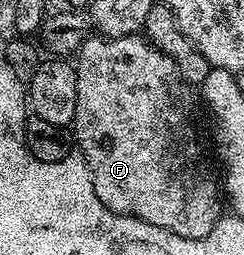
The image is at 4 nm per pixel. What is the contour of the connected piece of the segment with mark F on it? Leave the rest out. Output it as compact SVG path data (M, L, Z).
M139 34L127 35L121 39L106 39L103 37L88 37L80 44L74 55L74 66L76 68L76 88L78 89L78 101L74 105L74 117L70 124L71 134L74 136L74 143L78 146L78 154L84 158L88 166L88 172L92 175L94 193L103 207L116 215L132 215L143 223L174 233L183 239L201 239L206 237L214 229L214 225L222 218L220 203L222 207L222 191L212 180L208 167L204 164L204 151L200 148L200 139L192 126L196 119L192 116L192 99L188 96L189 88L186 86L181 72L176 70L176 63L166 53L162 53L148 42L147 38Z

